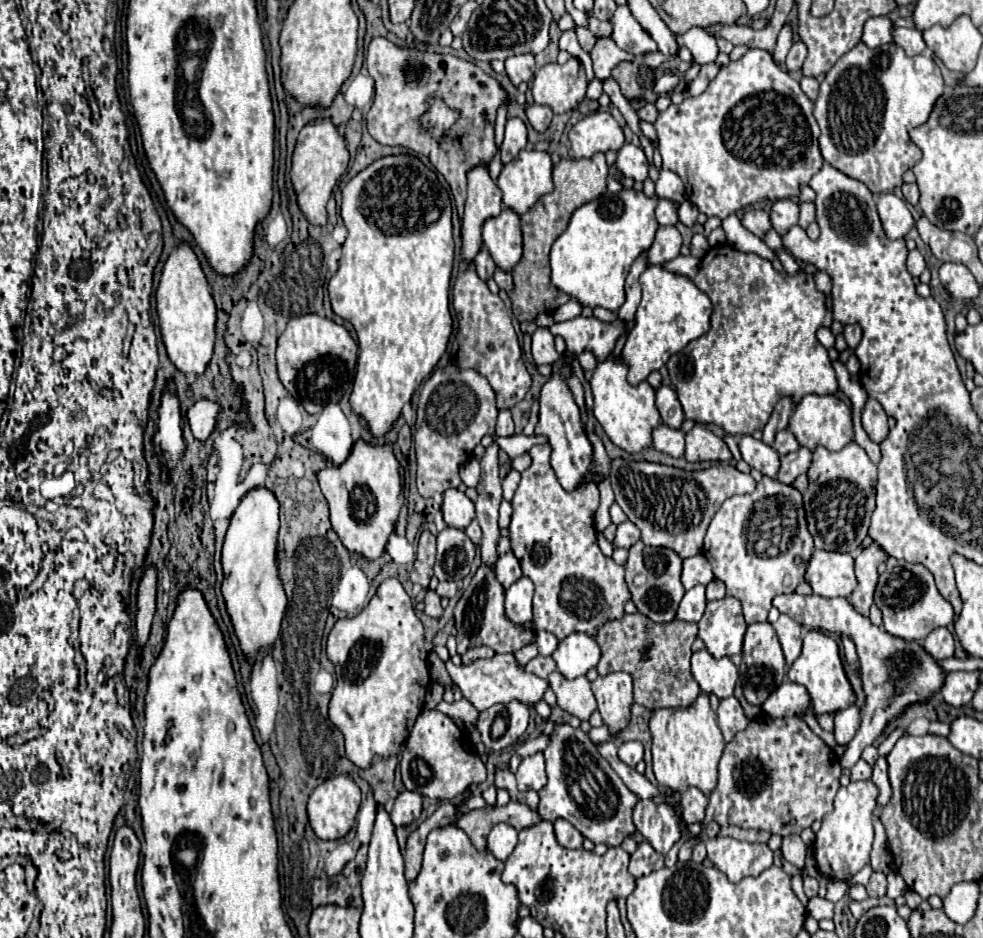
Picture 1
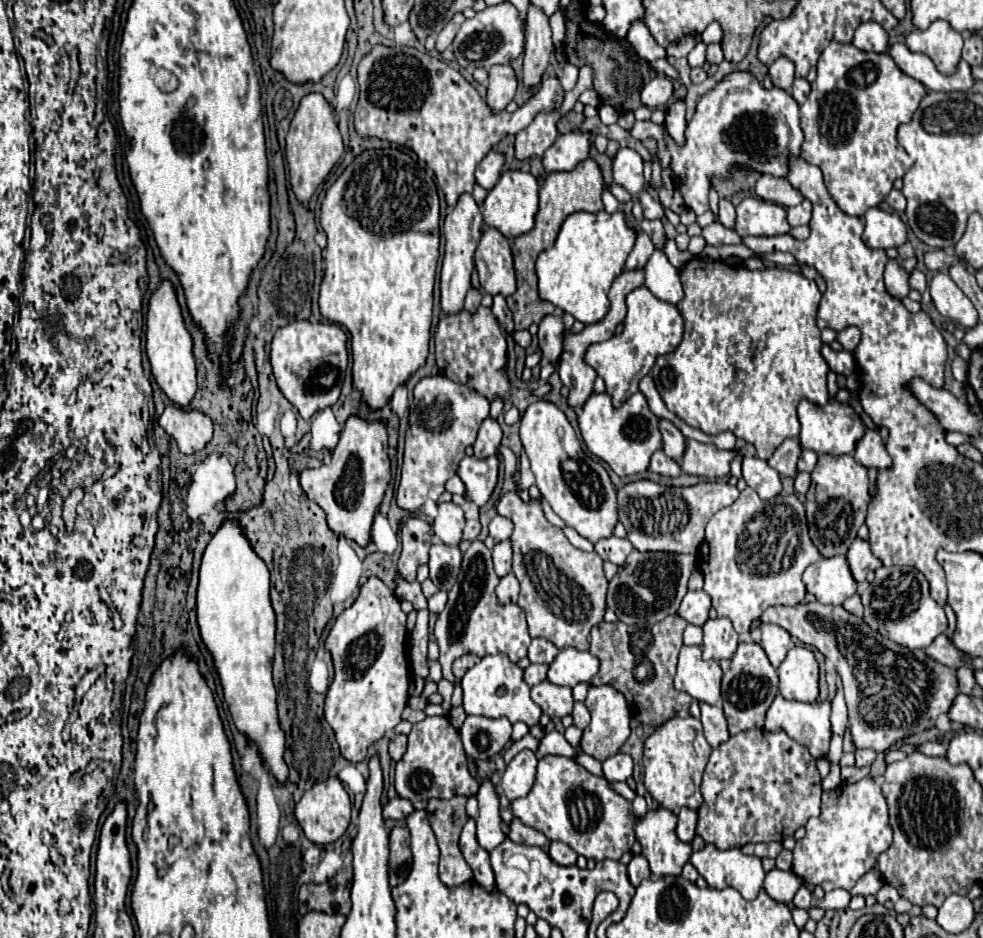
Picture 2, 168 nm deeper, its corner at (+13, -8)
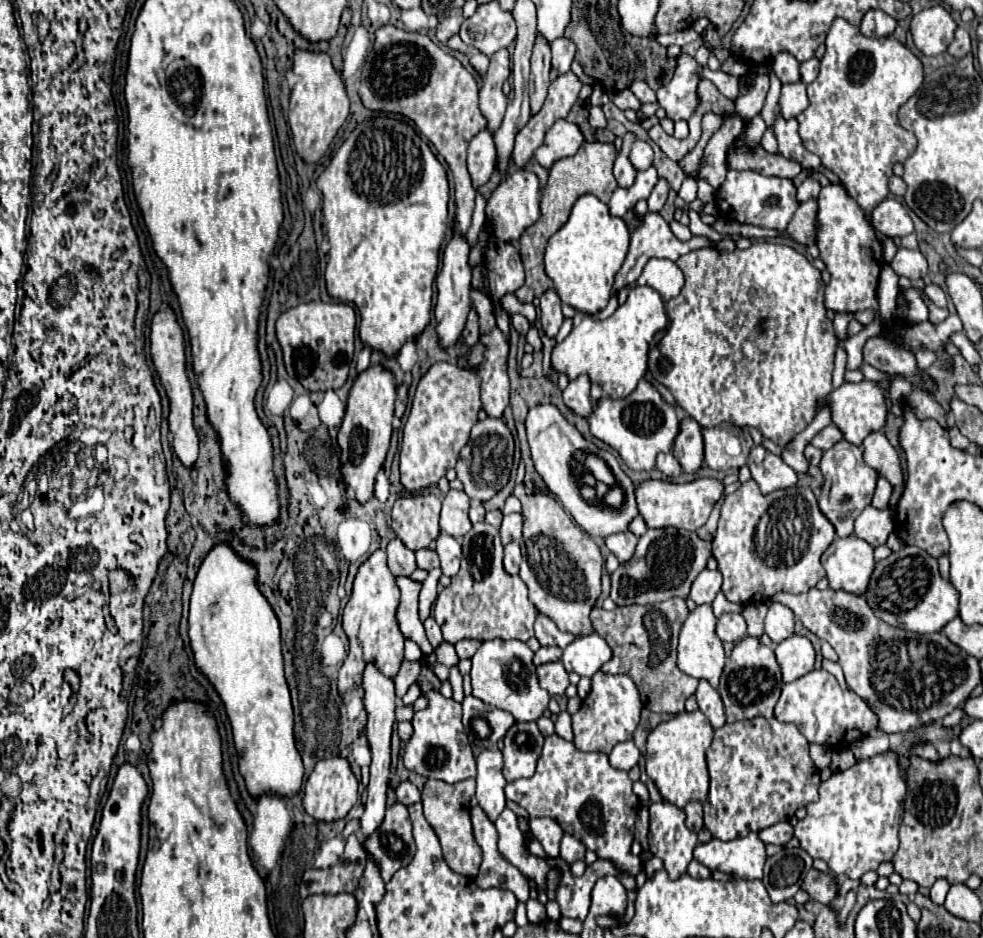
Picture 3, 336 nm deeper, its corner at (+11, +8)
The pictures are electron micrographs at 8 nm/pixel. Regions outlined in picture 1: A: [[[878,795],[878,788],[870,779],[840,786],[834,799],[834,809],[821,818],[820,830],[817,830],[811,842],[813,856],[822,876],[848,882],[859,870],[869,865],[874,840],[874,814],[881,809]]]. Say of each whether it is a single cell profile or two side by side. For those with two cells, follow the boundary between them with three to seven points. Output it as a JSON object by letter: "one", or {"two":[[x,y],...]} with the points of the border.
{"A":"one"}

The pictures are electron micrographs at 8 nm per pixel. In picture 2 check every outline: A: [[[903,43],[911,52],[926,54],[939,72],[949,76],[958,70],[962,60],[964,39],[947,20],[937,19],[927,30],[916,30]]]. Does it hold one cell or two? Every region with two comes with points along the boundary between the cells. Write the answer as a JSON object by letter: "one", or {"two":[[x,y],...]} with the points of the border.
{"A":"one"}

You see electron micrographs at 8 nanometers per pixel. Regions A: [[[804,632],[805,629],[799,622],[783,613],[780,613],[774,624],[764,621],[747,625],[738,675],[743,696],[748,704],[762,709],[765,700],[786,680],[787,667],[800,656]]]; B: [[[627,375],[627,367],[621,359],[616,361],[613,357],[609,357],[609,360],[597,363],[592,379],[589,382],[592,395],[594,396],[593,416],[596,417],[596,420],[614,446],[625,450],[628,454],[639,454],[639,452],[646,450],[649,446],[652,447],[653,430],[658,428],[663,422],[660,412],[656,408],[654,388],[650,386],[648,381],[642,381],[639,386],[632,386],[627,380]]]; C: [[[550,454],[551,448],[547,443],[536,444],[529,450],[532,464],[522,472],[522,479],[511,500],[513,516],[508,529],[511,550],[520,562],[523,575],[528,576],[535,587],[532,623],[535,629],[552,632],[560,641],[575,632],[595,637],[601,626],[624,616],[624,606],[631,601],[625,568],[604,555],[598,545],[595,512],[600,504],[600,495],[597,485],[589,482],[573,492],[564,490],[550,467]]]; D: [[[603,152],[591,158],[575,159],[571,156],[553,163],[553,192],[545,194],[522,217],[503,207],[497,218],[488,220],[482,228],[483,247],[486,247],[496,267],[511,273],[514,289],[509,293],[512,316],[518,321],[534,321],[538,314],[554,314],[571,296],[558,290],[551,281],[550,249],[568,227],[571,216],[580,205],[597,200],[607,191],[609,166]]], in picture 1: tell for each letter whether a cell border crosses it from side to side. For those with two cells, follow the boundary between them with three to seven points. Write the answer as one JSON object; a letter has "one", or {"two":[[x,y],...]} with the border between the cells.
{"A":{"two":[[773,624],[772,627],[787,666]]},"B":"one","C":"one","D":{"two":[[521,217],[522,255],[511,273]]}}

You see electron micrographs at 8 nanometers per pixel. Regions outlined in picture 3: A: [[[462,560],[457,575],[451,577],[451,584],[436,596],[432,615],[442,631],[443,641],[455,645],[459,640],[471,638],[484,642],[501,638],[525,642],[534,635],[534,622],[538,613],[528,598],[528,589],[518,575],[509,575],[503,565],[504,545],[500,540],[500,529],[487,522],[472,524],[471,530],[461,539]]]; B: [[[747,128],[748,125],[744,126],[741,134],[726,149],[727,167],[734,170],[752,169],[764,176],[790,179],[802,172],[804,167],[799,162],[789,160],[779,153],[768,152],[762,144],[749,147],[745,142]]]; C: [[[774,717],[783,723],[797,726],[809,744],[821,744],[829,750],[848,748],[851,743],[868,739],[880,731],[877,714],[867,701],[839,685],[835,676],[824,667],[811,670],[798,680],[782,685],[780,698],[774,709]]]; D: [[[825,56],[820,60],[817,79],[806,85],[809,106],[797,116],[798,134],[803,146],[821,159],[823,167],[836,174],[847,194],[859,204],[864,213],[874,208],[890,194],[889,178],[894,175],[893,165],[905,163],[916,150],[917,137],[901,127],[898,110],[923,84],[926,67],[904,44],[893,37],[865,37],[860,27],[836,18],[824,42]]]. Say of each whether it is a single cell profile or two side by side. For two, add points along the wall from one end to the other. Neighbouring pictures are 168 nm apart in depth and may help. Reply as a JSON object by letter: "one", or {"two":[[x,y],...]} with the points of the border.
{"A":"one","B":"one","C":"one","D":"one"}

